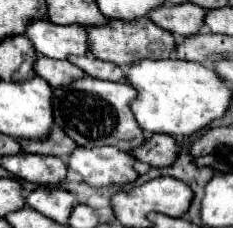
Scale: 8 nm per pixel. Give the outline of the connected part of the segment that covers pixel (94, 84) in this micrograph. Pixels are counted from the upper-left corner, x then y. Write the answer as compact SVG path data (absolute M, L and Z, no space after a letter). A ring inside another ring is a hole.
M85 75L81 79L75 79L71 85L53 89L53 119L55 125L59 125L77 145L115 145L121 151L131 151L145 139L129 109L133 97L135 91L127 87L127 83L103 81Z

